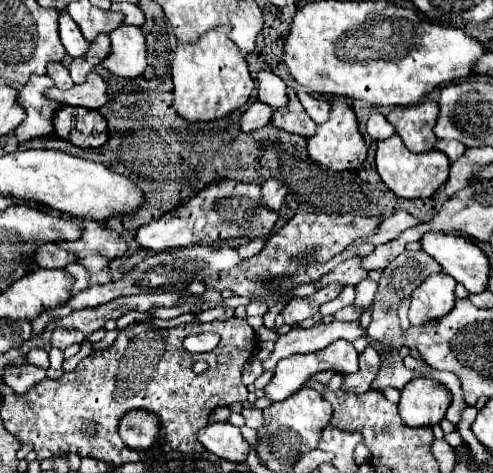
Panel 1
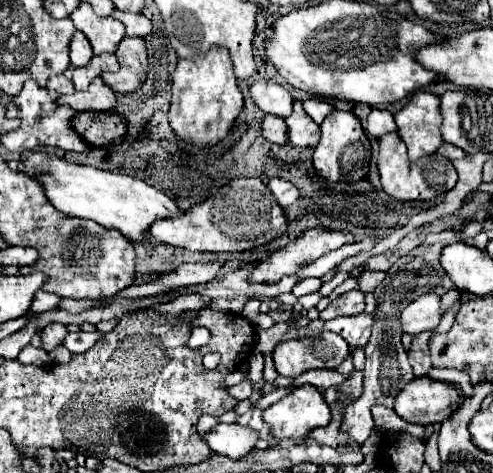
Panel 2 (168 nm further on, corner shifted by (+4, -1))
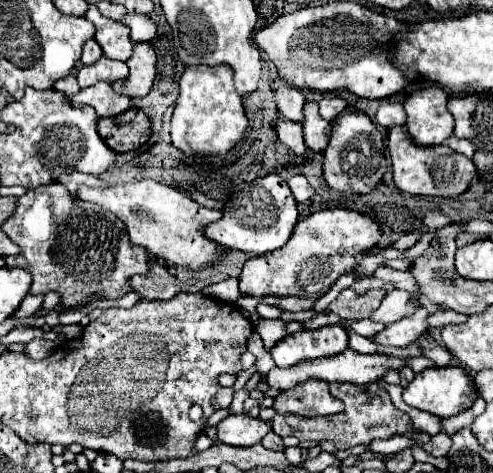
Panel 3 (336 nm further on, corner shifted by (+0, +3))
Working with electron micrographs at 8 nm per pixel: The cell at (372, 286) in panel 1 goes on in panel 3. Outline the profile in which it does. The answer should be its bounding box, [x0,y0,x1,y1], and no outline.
[330,289,384,319]

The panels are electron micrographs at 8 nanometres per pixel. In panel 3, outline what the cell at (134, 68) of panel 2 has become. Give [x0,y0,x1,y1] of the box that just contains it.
[112,43,156,97]

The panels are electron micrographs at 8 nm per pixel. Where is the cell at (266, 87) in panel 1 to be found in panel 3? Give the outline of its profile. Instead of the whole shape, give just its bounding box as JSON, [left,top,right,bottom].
[276,85,304,121]

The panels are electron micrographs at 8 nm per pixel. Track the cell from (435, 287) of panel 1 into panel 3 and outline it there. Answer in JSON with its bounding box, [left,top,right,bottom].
[376,305,430,347]

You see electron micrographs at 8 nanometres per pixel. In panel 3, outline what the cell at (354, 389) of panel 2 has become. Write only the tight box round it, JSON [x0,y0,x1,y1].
[260,383,416,449]

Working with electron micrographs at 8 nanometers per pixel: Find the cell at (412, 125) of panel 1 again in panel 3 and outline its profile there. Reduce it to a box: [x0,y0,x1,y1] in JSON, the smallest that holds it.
[404,87,454,147]

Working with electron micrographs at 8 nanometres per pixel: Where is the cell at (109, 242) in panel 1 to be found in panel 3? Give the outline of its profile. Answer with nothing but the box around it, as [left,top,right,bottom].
[2,183,150,307]

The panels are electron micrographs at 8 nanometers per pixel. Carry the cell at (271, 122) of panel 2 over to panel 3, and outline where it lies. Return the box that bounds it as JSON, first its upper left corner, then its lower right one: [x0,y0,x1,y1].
[276,119,306,155]

